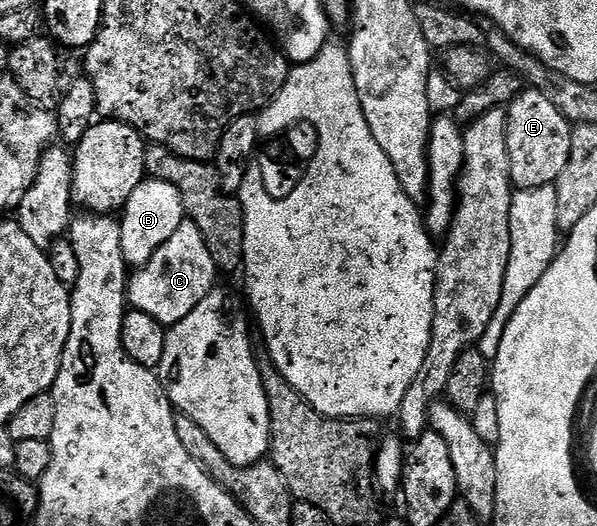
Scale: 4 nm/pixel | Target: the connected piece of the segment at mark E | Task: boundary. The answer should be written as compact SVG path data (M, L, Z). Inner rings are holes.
M528 87L507 106L510 176L516 189L555 185L570 159L573 126L537 89Z

